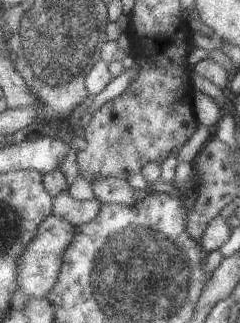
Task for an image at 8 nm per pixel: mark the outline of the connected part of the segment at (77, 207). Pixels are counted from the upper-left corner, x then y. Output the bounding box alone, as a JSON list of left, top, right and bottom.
[53,190,103,227]

